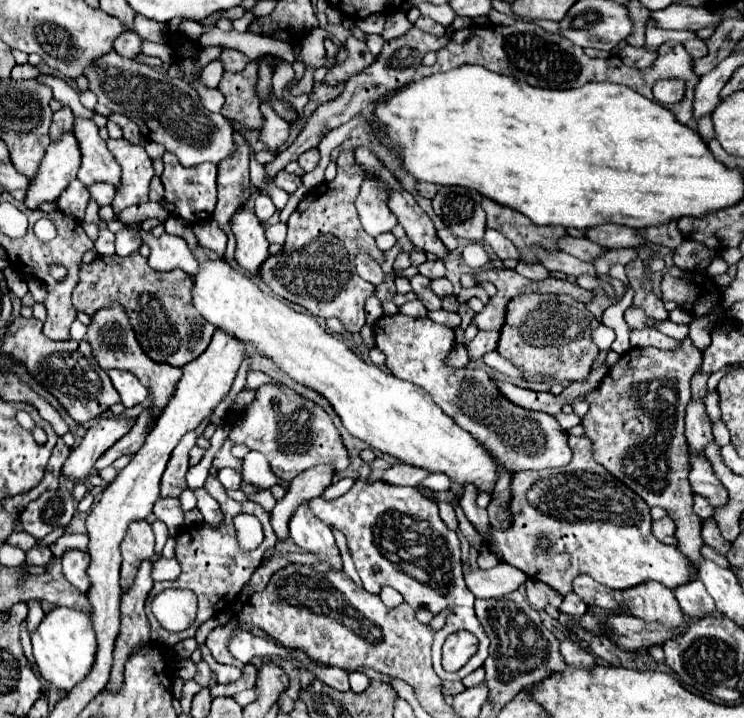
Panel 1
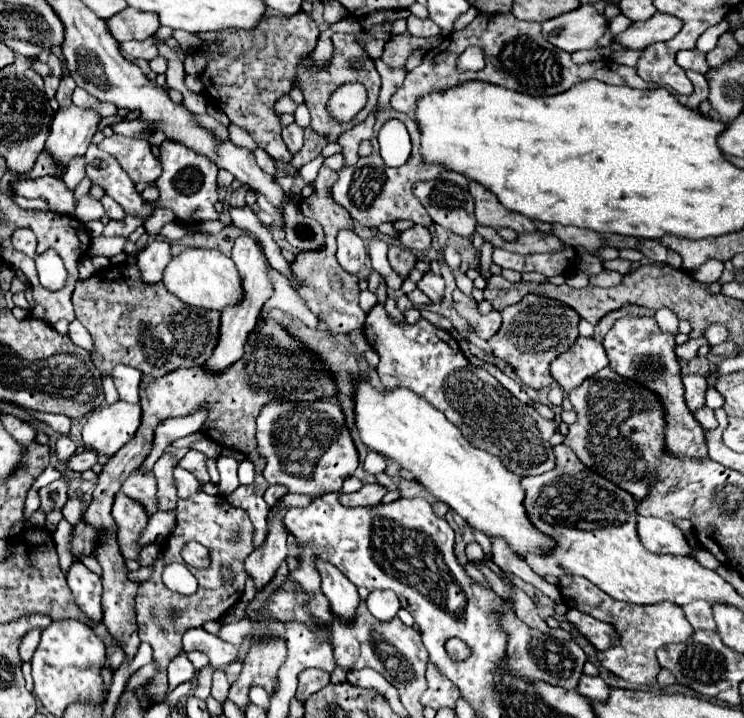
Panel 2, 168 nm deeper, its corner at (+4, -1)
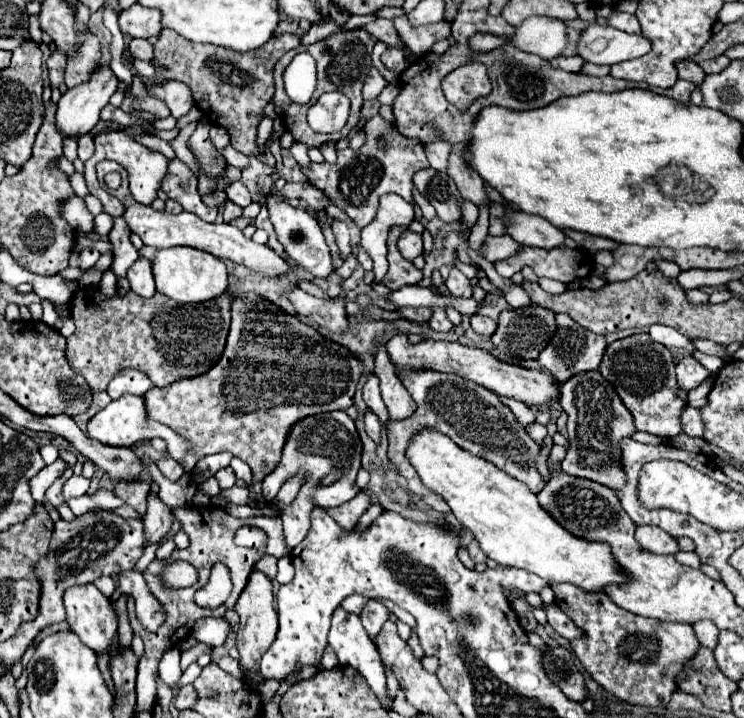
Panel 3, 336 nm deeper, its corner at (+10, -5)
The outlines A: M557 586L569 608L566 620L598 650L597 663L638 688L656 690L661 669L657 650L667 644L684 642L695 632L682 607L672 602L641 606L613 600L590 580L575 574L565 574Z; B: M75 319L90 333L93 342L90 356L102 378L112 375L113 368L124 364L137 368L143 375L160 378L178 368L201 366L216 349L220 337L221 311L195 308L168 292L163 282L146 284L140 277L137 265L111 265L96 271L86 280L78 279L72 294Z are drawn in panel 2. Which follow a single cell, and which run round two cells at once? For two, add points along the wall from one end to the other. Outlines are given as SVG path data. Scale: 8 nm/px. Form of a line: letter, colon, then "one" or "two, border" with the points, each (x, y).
A: two, border (569, 608), (579, 609), (605, 621), (615, 630), (617, 642), (611, 647), (598, 650)
B: one

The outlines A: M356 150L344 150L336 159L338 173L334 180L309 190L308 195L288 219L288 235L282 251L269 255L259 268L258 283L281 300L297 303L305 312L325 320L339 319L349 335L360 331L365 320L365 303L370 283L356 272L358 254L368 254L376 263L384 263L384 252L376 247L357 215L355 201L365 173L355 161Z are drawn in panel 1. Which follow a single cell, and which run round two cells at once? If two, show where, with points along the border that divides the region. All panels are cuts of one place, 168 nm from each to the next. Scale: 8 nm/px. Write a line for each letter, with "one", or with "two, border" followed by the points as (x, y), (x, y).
A: one

